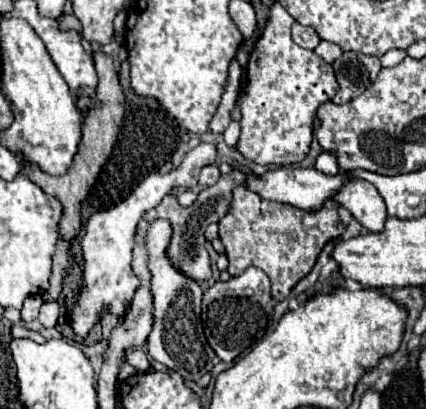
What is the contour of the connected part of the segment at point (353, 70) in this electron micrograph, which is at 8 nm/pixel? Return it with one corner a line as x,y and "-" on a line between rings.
344,52
332,66
340,84
340,92
332,100
334,104
344,104
366,92
382,70
380,58
360,52

